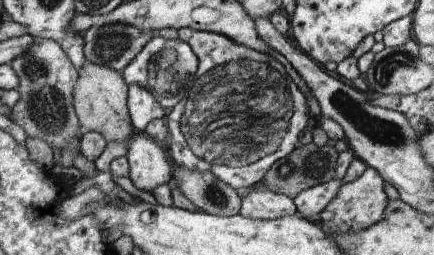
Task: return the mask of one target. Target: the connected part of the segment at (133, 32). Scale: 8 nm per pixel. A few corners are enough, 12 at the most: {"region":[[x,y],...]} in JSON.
{"region":[[90,27],[86,62],[122,72],[156,34]]}

